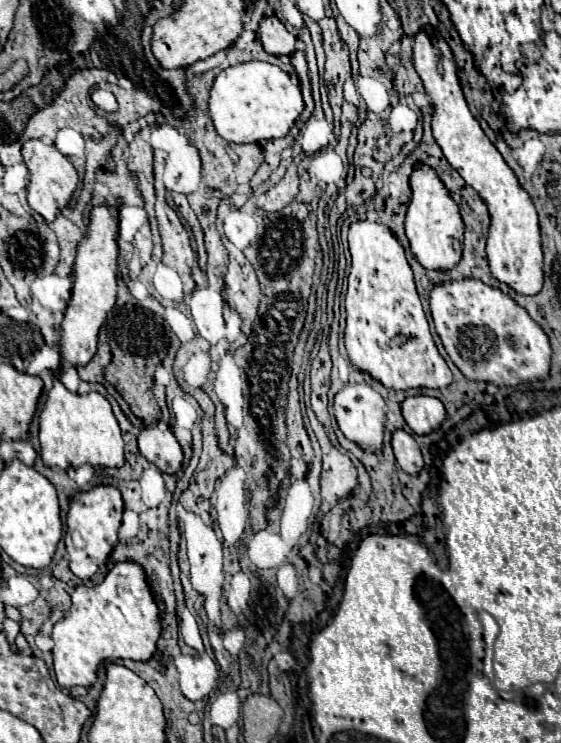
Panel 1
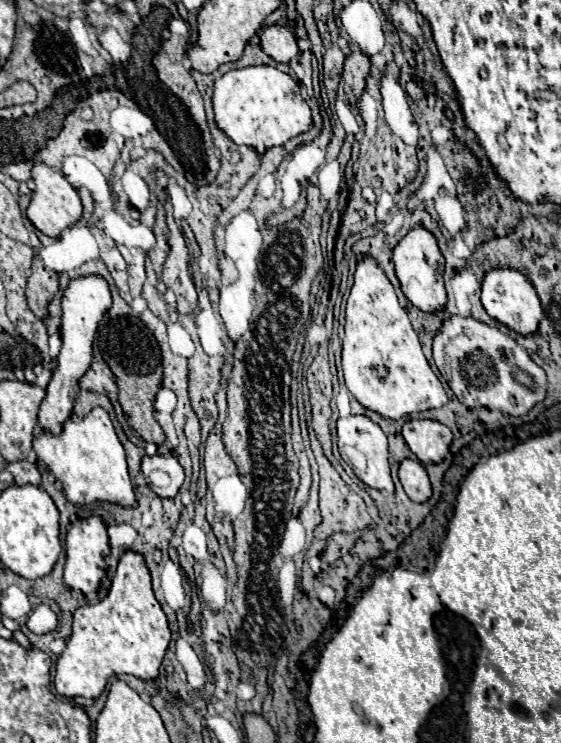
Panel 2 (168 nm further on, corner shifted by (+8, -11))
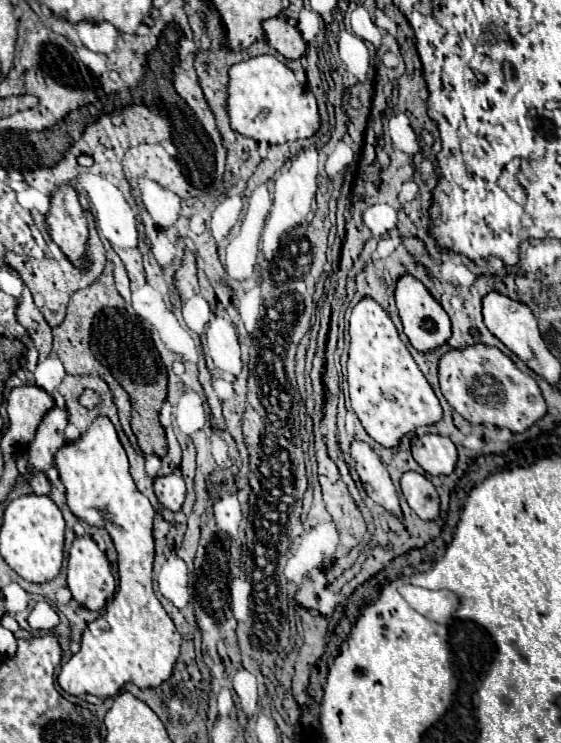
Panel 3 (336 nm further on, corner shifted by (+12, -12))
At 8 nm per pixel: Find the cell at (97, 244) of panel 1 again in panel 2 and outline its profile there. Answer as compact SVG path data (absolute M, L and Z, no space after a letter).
M86 275L86 277L76 277L68 283L64 297L62 297L62 325L60 325L60 337L62 337L62 349L56 357L58 365L56 371L46 387L46 397L40 405L38 413L38 423L42 429L48 429L52 433L60 433L62 423L72 415L74 407L74 387L78 385L80 377L88 371L92 363L92 341L96 337L96 329L108 307L112 305L112 295L108 281L100 275Z

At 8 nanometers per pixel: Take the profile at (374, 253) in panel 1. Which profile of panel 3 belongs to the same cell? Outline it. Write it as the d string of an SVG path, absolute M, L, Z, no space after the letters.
M370 298L360 300L350 316L348 386L352 410L360 418L368 436L384 448L400 446L402 436L420 426L436 424L442 418L442 408L432 386L402 344L388 314Z

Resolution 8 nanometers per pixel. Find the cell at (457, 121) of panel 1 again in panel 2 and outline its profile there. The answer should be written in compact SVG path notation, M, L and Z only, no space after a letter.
M496 267L496 269L486 271L486 275L482 279L482 297L480 299L482 299L484 309L494 319L508 325L510 329L524 333L524 335L530 335L538 329L538 321L540 321L540 315L542 315L540 299L536 295L536 289L528 281L528 277L524 273L520 273L518 269Z

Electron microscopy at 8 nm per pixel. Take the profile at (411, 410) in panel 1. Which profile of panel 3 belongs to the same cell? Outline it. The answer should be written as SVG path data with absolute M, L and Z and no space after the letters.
M428 434L428 436L416 438L412 444L412 454L414 454L414 460L430 476L452 474L456 460L458 460L454 442L446 436L438 436L438 434Z

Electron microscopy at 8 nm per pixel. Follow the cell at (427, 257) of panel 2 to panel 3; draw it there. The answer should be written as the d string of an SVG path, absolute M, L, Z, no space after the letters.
M402 276L396 286L396 308L404 326L404 334L408 336L412 348L418 352L434 352L440 346L444 346L450 338L450 318L444 312L444 308L430 296L426 286L412 276Z

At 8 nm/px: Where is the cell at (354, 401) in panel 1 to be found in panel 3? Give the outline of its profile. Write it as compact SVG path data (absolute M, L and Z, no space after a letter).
M354 442L350 446L350 454L356 460L356 470L360 474L360 480L364 484L366 494L376 504L380 504L384 510L388 510L390 514L402 518L396 488L390 480L390 474L386 470L386 466L378 458L378 454L364 442Z

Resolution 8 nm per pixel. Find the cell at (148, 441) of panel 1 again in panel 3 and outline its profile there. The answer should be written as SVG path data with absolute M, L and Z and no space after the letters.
M180 470L168 474L168 476L162 476L162 478L156 478L154 482L154 492L156 492L156 498L172 512L178 512L184 504L184 480L182 480L182 474Z

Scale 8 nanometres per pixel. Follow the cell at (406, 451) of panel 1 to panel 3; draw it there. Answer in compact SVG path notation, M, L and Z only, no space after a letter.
M406 472L400 480L402 494L408 500L410 508L422 518L422 520L436 520L440 514L440 498L436 488L430 480L426 480L422 474Z

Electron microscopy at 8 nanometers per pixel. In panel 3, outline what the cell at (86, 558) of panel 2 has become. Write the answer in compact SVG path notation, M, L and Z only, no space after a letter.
M76 538L70 548L68 588L80 606L94 612L102 610L114 594L116 582L110 562L92 538Z

